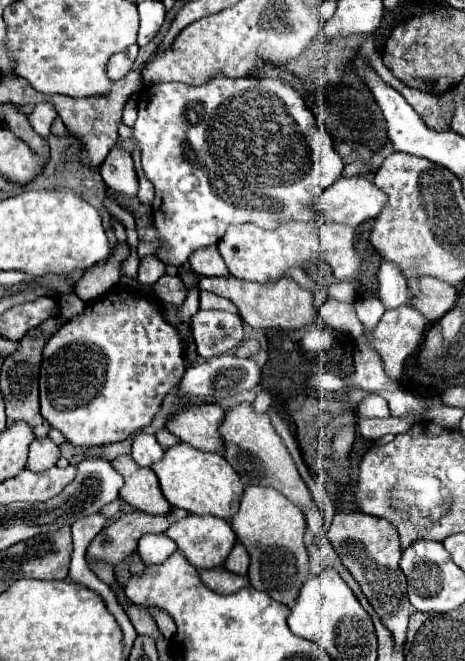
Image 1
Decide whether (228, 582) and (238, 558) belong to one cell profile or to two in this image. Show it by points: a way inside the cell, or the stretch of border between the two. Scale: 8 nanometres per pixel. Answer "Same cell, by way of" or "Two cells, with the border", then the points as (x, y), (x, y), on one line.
Two cells, with the border (224, 566), (227, 570), (230, 570), (230, 573), (235, 573), (241, 576), (247, 576)

